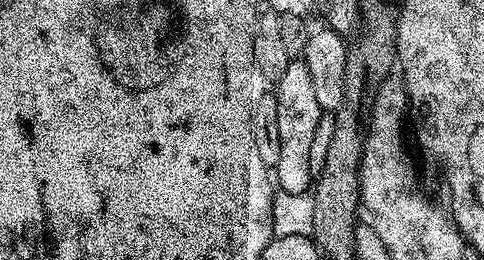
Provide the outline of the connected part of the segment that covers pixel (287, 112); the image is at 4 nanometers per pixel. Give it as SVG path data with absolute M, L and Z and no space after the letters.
M290 59L283 78L276 81L275 99L279 110L279 162L275 169L275 184L280 191L303 195L310 191L315 180L311 170L311 141L315 126L319 126L321 107L315 99L315 85L307 70L304 59Z

